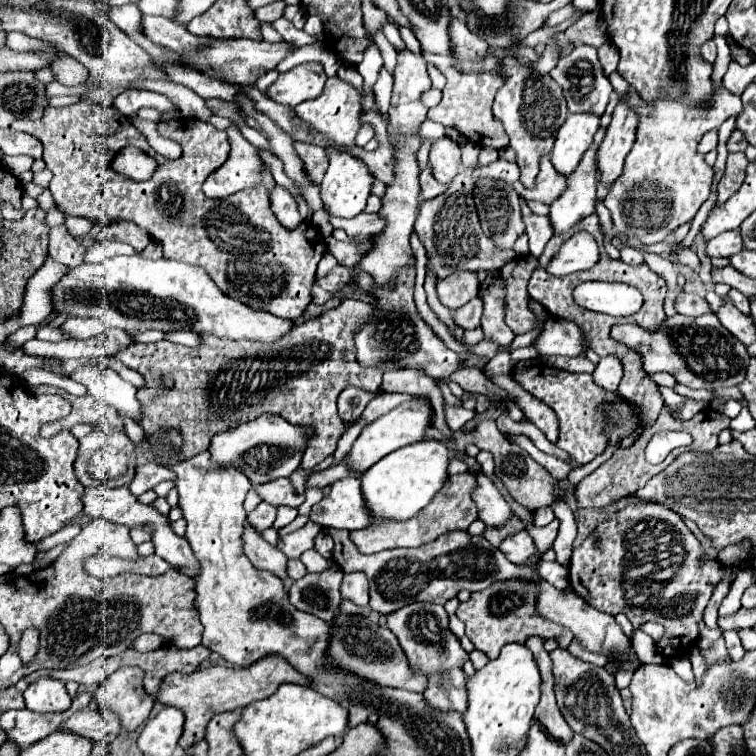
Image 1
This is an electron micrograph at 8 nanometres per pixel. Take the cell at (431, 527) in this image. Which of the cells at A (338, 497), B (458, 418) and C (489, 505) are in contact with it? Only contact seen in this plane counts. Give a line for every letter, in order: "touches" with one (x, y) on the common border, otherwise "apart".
A: touches (359, 528)
B: apart
C: touches (472, 494)

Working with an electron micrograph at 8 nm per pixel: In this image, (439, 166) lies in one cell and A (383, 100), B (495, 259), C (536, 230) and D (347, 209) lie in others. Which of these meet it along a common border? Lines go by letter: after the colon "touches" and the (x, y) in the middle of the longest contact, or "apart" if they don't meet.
A: apart
B: touches (455, 176)
C: apart
D: apart

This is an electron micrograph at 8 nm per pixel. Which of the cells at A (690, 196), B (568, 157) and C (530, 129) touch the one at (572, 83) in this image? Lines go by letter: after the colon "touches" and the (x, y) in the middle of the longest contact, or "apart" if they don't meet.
A: touches (610, 83)
B: touches (585, 112)
C: touches (561, 90)

